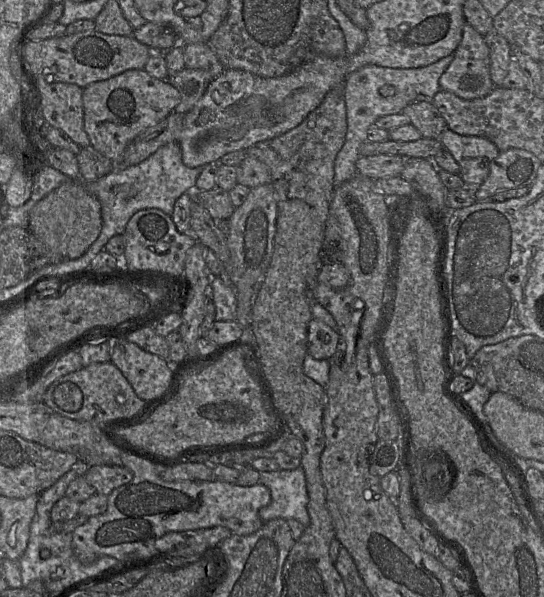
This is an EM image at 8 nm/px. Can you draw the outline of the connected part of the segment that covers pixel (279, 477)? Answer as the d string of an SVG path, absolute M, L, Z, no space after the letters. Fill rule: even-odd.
M302 466L294 470L260 472L260 484L269 488L271 502L259 510L263 522L282 518L295 519L307 527L310 517L305 472Z

